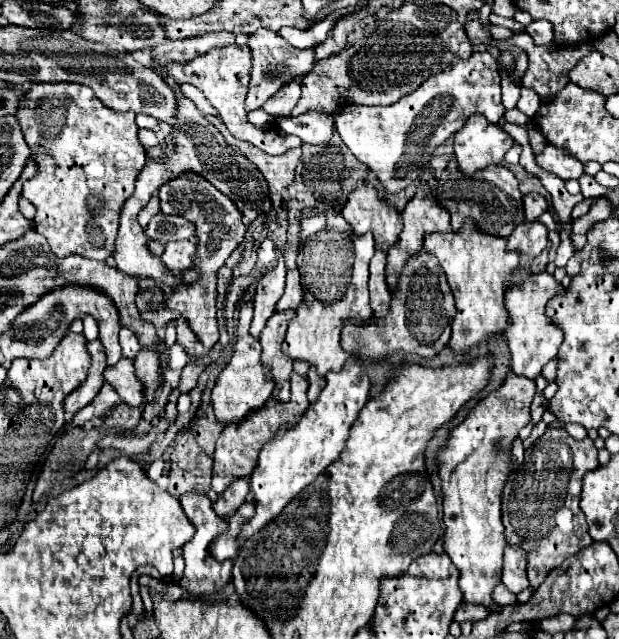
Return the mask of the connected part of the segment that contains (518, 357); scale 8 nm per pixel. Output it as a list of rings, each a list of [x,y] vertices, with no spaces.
[[[546,270],[538,274],[530,274],[530,278],[526,278],[524,282],[512,282],[508,286],[506,310],[508,310],[510,324],[506,330],[506,338],[510,346],[511,369],[516,375],[534,378],[542,372],[546,362],[558,354],[558,348],[564,336],[562,336],[562,330],[550,322],[544,308],[546,308],[546,302],[560,292],[562,292],[560,282],[556,282],[554,276],[548,274]]]

